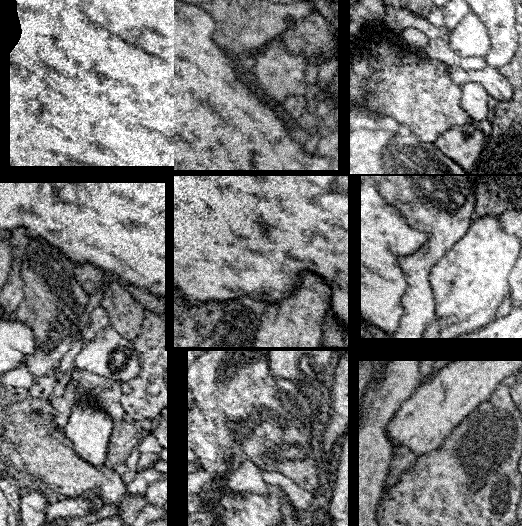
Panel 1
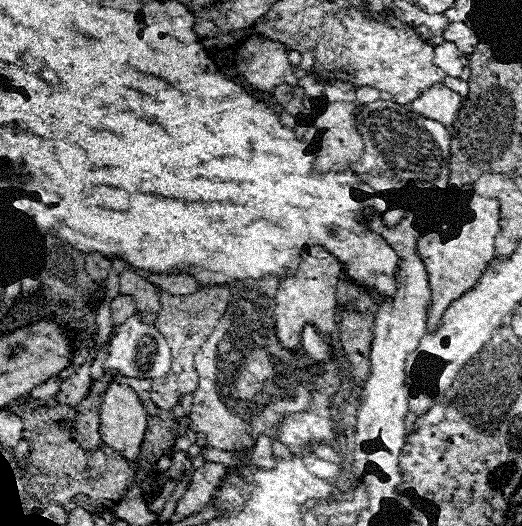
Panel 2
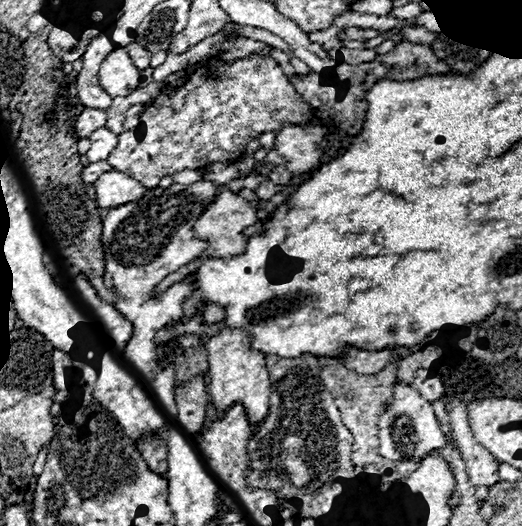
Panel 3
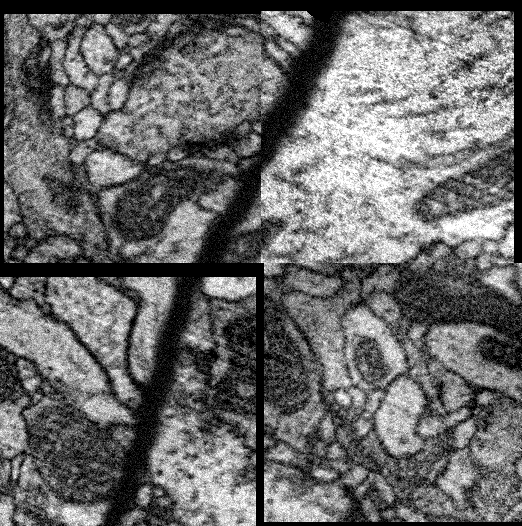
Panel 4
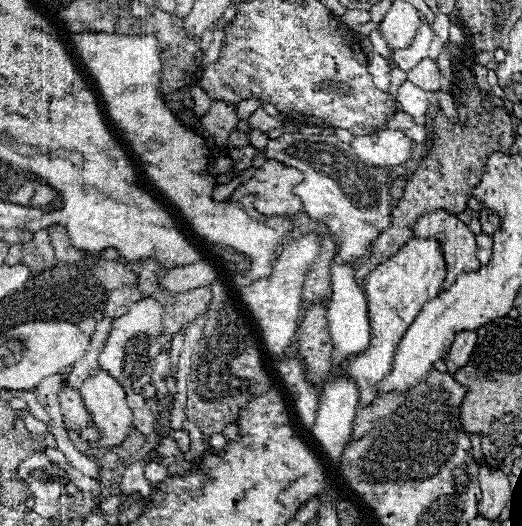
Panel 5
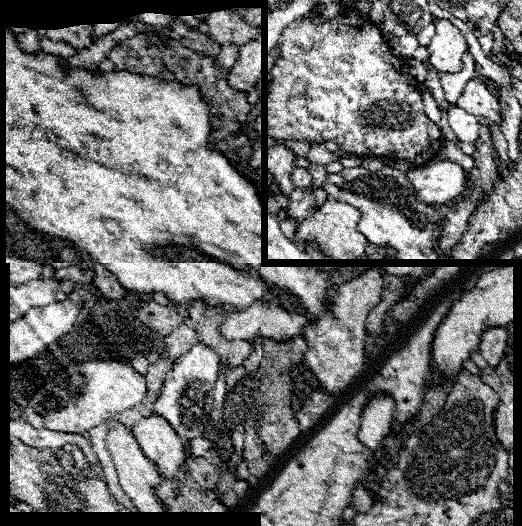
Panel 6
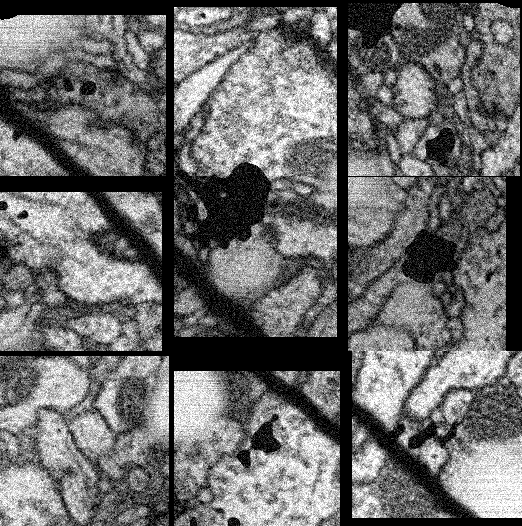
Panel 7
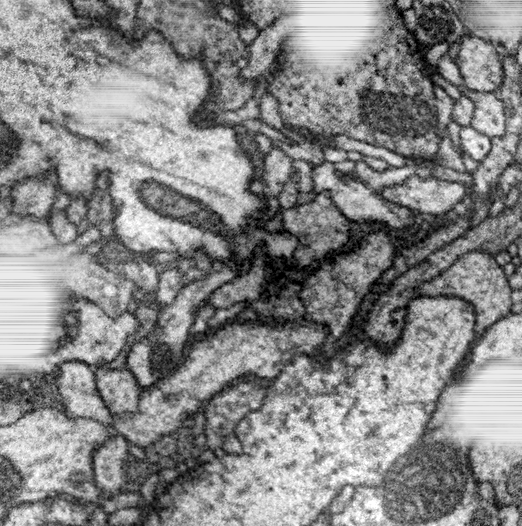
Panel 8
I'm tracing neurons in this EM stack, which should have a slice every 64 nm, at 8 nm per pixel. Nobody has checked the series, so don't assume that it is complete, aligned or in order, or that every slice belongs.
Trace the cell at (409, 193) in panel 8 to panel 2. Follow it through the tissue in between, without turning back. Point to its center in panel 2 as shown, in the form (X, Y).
(440, 105)

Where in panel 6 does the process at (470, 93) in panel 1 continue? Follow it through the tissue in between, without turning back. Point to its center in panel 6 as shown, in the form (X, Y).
(465, 126)

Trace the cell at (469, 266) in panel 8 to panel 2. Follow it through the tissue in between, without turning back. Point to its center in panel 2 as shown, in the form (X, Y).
(516, 225)

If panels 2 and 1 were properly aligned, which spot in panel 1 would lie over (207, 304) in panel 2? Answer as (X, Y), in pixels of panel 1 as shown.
(197, 312)

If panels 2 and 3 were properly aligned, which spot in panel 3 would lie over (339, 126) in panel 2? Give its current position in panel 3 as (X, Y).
(214, 205)

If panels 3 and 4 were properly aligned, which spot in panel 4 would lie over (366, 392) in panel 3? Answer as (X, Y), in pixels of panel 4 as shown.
(330, 320)

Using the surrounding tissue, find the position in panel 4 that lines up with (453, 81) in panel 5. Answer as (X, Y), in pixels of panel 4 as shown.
(48, 110)

